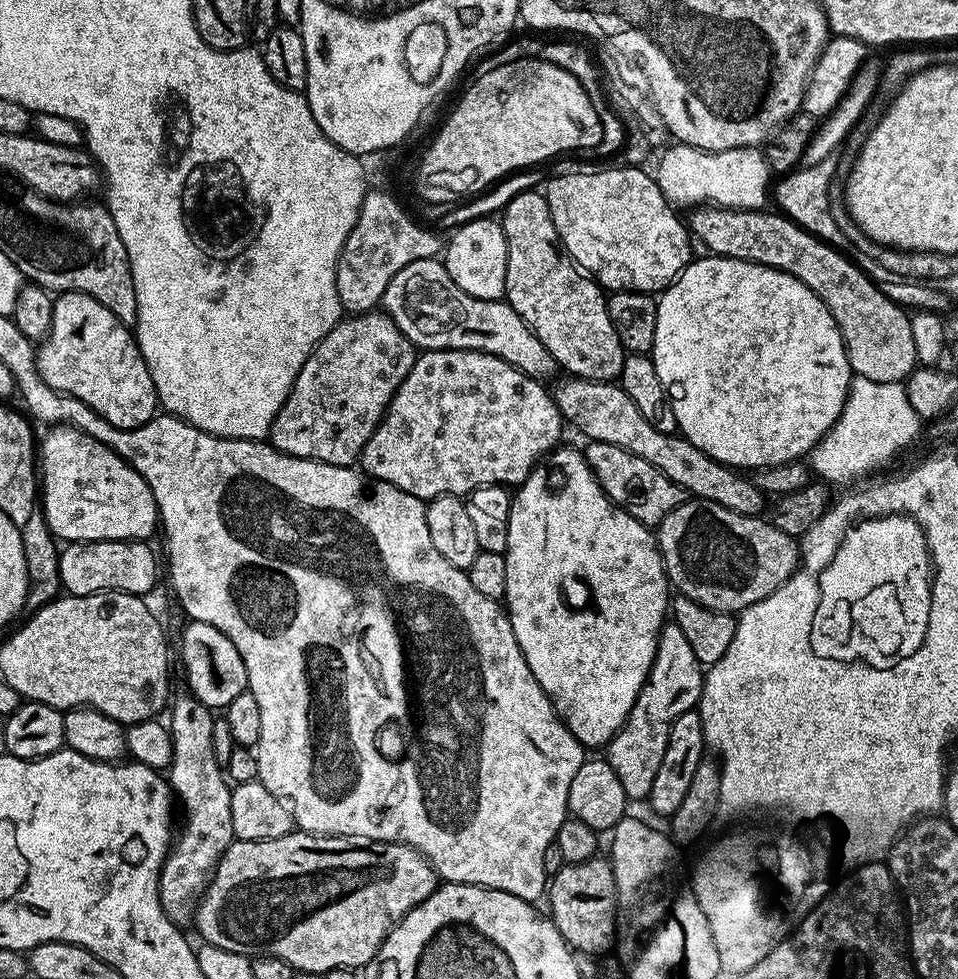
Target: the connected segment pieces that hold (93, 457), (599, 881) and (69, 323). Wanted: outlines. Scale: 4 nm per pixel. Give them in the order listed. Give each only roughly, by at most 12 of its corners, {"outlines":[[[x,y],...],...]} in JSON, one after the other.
{"outlines":[[[77,428],[38,444],[60,542],[157,535],[150,486]],[[611,859],[563,864],[546,884],[547,911],[577,953],[618,940]],[[62,292],[38,374],[110,426],[157,415],[133,329]]]}

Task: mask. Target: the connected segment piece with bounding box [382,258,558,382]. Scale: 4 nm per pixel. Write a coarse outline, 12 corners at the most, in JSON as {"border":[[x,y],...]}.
{"border":[[410,262],[383,311],[420,350],[494,354],[548,382],[554,354],[509,306]]}

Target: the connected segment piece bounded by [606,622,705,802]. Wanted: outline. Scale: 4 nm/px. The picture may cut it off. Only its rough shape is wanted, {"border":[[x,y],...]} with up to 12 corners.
{"border":[[664,623],[654,662],[606,745],[629,801],[647,801],[678,714],[704,673],[682,626]]}

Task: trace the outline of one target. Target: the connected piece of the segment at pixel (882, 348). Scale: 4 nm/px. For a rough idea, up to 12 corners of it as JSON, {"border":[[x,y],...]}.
{"border":[[696,206],[713,256],[794,274],[822,298],[853,373],[904,382],[911,315],[790,217]]}

